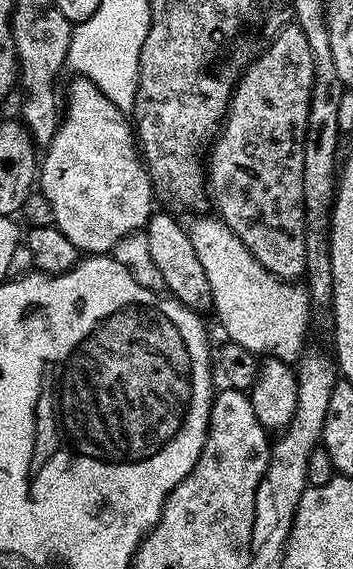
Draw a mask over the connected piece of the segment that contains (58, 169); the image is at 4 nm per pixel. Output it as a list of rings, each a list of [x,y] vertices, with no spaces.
[[[74,78],[66,92],[66,102],[64,98],[64,115],[40,160],[40,192],[50,203],[52,224],[67,236],[79,253],[109,253],[116,242],[124,238],[124,234],[141,232],[150,221],[156,193],[139,152],[135,133],[127,117],[91,80]]]

